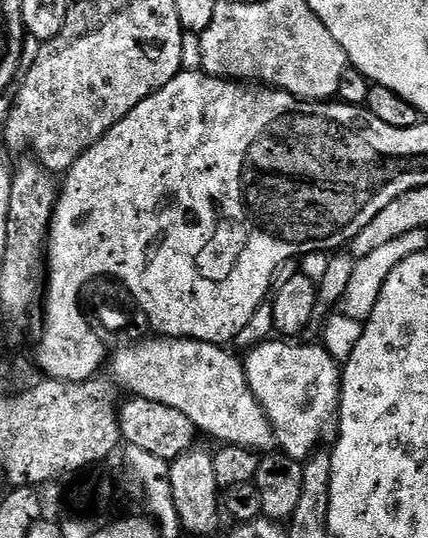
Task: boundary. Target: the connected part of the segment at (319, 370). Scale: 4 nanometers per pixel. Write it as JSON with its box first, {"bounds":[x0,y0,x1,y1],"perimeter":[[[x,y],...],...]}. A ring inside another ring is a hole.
{"bounds":[243,341,343,461],"perimeter":[[[277,341],[281,343],[261,343],[249,356],[244,356],[243,362],[246,377],[260,401],[270,421],[273,423],[276,435],[276,446],[284,454],[293,459],[305,461],[313,455],[315,445],[325,435],[329,426],[336,424],[339,419],[341,406],[341,382],[343,371],[336,359],[330,357],[324,346],[300,347],[297,341]]]}

